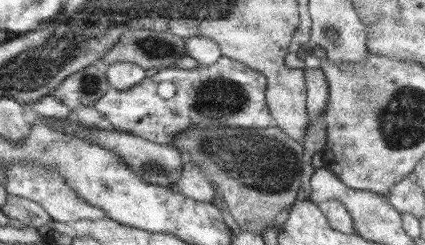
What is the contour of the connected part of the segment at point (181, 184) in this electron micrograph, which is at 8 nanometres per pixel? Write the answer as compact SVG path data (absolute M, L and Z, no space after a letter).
M193 161L183 164L181 178L172 186L179 193L193 200L209 203L213 200L213 187L209 179L201 173L201 167Z

